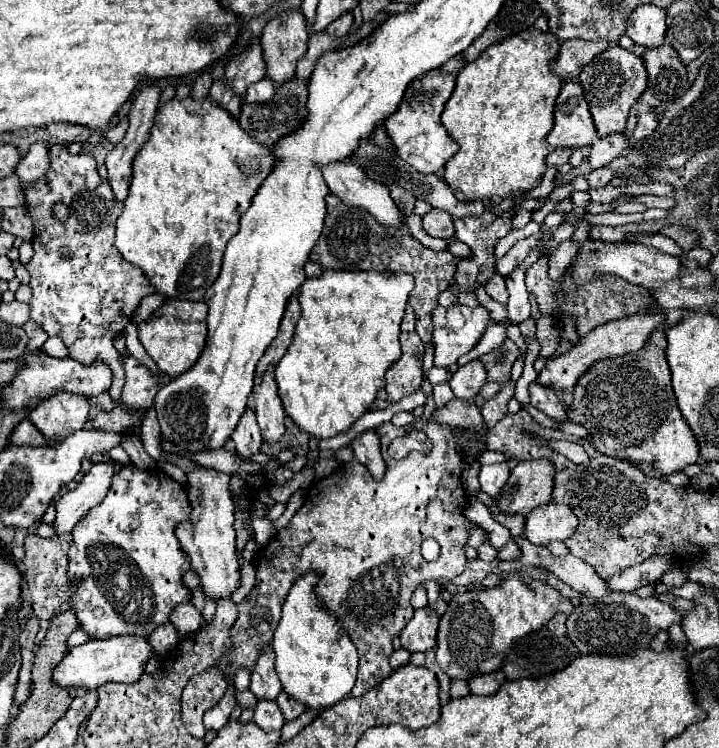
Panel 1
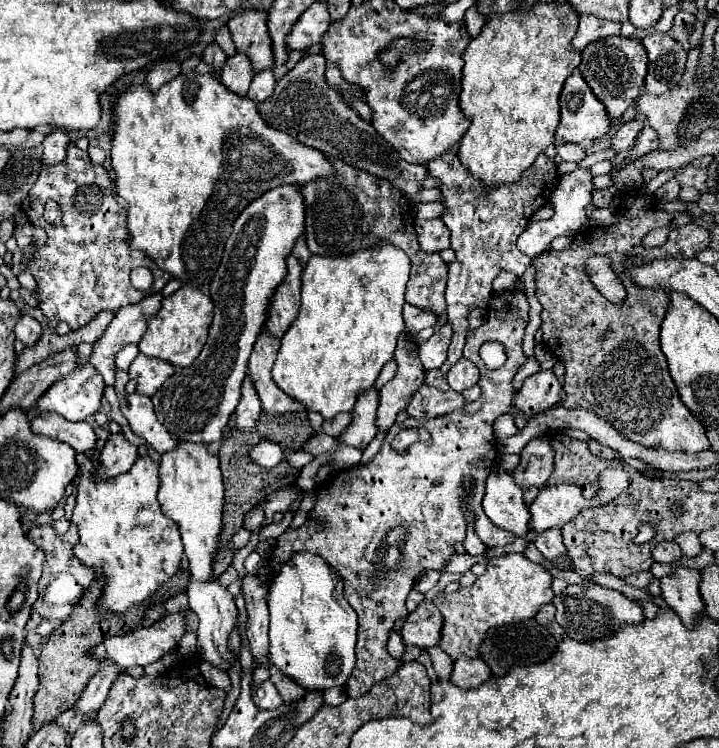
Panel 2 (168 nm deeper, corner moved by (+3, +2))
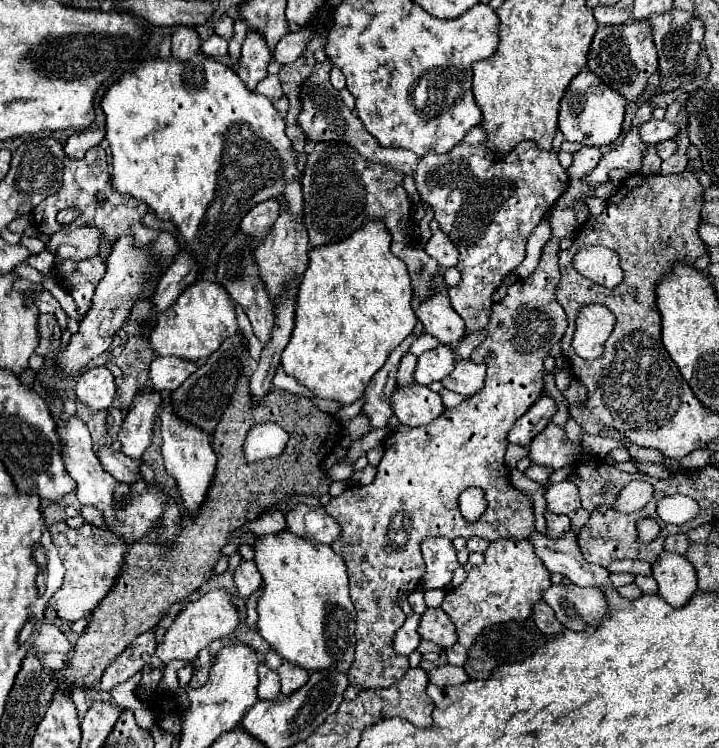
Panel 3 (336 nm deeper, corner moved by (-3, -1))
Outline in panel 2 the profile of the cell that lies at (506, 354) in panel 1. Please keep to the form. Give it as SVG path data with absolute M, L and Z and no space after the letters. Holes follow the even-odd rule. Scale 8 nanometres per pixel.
M516 287L504 293L494 293L488 301L484 323L476 331L468 333L464 347L464 357L474 361L480 369L480 399L466 403L458 411L430 419L430 439L424 443L414 443L414 447L408 447L408 453L396 453L390 443L384 441L370 465L334 473L324 483L326 487L318 491L318 501L312 509L312 515L324 525L314 525L314 521L310 521L298 529L286 529L276 539L276 549L272 549L270 557L274 573L298 551L316 553L334 569L342 569L344 595L352 609L358 613L360 627L356 665L350 679L346 681L346 693L350 697L364 695L372 689L372 685L390 677L400 667L400 661L396 661L386 651L388 631L402 615L408 615L404 603L418 575L426 569L442 571L446 559L454 553L454 543L464 541L464 507L474 511L474 531L486 547L504 547L516 539L516 535L510 535L510 531L502 531L490 523L482 511L482 497L486 477L490 475L492 465L498 461L494 421L500 415L510 413L516 393L512 379L516 371L526 363L522 353L526 325L528 301L524 291ZM490 339L502 343L508 357L506 363L494 371L486 369L478 355L480 345ZM468 475L474 477L476 489L472 491L468 503L462 503L460 483Z

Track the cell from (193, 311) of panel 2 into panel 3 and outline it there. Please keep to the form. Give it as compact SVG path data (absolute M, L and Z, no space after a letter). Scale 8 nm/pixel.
M196 280L188 286L178 300L162 314L158 314L158 322L150 332L150 346L156 356L176 356L190 362L206 360L224 338L236 332L236 314L234 304L228 292L210 280Z

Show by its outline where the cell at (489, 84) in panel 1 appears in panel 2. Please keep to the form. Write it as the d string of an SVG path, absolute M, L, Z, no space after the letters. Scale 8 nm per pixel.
M538 1L530 11L494 15L482 27L480 35L474 37L464 49L460 107L470 119L470 127L460 141L458 155L472 175L482 179L486 185L504 185L520 179L522 173L534 163L538 153L542 153L554 141L554 131L560 123L558 97L562 85L580 65L580 51L572 47L578 19L580 15L576 15L570 3L562 5L556 1Z

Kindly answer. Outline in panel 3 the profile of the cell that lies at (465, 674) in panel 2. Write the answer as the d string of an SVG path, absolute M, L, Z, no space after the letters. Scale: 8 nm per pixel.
M444 664L444 666L438 666L436 670L430 672L430 682L438 684L438 686L454 686L454 684L470 682L470 678L462 666Z

